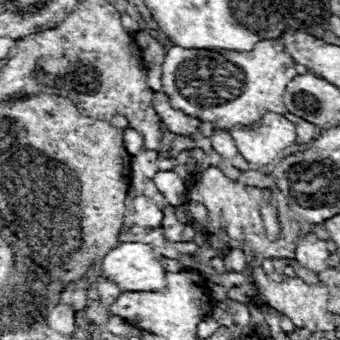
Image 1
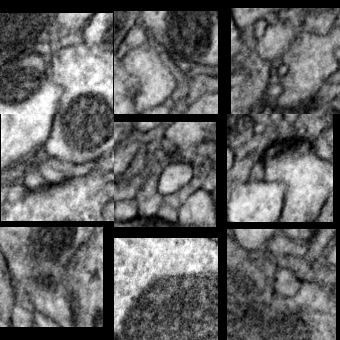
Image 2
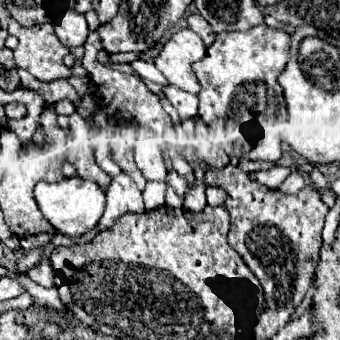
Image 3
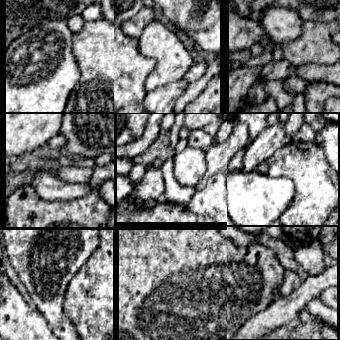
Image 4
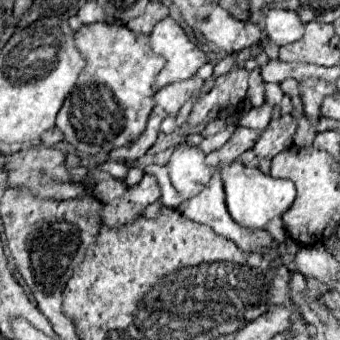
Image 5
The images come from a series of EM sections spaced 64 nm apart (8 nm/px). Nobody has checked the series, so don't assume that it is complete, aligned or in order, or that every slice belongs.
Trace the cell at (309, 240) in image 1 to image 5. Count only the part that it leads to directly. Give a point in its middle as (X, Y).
(285, 27)

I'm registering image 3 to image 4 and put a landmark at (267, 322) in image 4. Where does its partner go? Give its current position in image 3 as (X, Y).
(64, 317)

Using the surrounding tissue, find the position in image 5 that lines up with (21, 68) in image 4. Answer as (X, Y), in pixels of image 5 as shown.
(15, 70)

